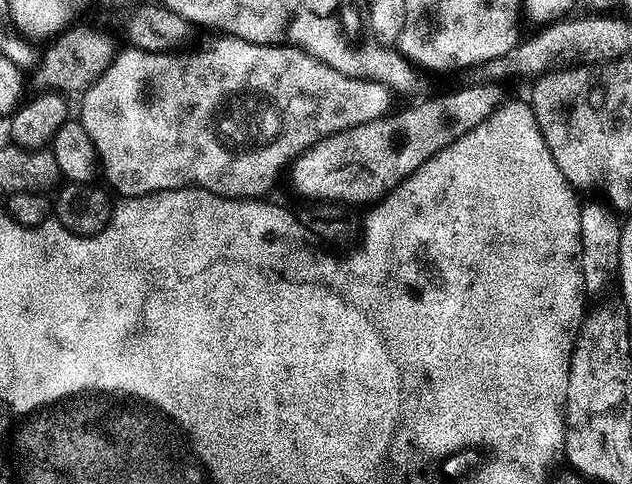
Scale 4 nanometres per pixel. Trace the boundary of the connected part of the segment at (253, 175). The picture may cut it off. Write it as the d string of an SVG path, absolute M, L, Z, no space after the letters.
M220 36L217 39L213 46L206 50L198 50L194 54L176 52L155 54L135 48L121 49L109 68L88 90L83 92L79 99L81 102L78 121L84 126L86 132L89 133L90 140L93 141L99 158L102 178L104 176L105 180L109 182L107 185L113 191L116 189L120 193L121 199L153 194L155 190L182 190L185 188L209 190L211 194L217 194L223 198L263 199L267 195L264 193L279 180L283 170L285 173L291 167L297 156L305 154L310 147L318 144L326 136L349 130L358 124L366 124L375 118L383 118L385 114L389 113L391 106L388 105L394 101L392 91L387 90L382 84L361 78L342 76L342 72L334 72L334 68L322 64L322 60L302 52L297 46L263 46L227 36Z

